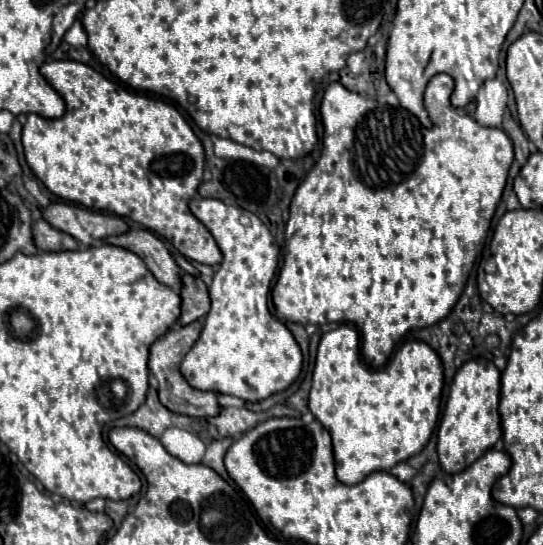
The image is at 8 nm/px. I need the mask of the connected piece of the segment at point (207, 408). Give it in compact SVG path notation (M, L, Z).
M195 320L187 326L173 326L163 338L159 338L159 342L155 342L151 346L149 352L149 370L151 374L159 380L159 400L165 408L169 408L171 412L177 414L187 414L187 416L215 416L219 412L219 404L217 404L217 396L213 392L201 392L189 386L189 382L183 378L179 366L183 356L193 348L193 344L197 342L197 338L201 336L203 324L201 320Z

